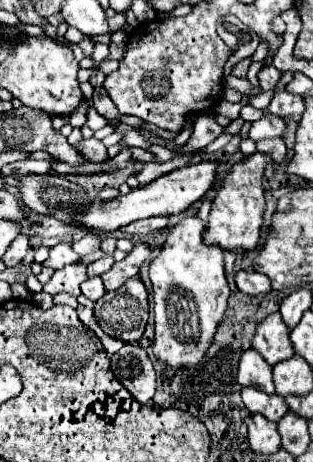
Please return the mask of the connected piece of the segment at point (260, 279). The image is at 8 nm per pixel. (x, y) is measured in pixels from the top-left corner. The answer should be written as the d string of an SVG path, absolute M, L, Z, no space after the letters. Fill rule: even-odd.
M240 270L236 274L236 286L244 294L262 294L262 292L272 290L272 282L268 276L260 272L246 272L246 270Z

